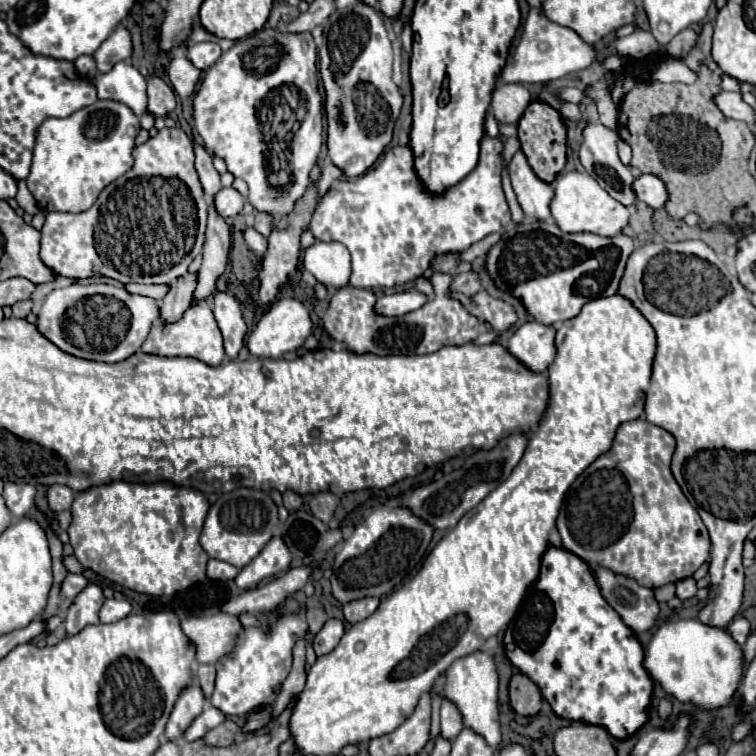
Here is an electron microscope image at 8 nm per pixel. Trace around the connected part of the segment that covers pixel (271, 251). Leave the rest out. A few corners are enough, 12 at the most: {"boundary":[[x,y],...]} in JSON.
{"boundary":[[316,182],[272,230],[260,272],[262,306],[276,298],[300,258],[300,236],[318,204]]}

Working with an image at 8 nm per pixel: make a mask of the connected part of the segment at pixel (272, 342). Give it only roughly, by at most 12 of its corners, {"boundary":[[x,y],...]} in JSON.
{"boundary":[[280,298],[246,346],[254,358],[282,358],[312,332],[306,306]]}

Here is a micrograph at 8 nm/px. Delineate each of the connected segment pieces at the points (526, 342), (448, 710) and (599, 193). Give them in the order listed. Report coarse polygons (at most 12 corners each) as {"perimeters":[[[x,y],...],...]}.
{"perimeters":[[[526,322],[506,350],[544,374],[554,360],[552,326]],[[444,700],[440,736],[452,742],[464,724],[454,704]],[[586,172],[554,182],[562,232],[614,236],[628,208]]]}

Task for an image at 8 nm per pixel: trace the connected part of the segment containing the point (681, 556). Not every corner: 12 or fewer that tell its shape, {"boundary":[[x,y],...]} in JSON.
{"boundary":[[624,422],[566,494],[564,548],[644,588],[708,562],[668,432]]}

